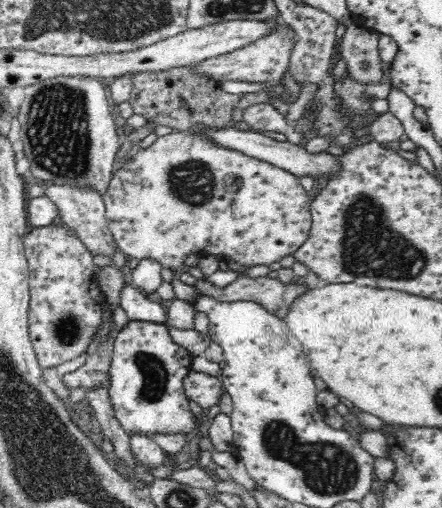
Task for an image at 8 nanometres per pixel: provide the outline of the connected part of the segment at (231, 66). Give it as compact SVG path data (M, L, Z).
M277 21L274 27L266 34L259 36L255 41L248 43L245 47L221 55L218 58L207 59L206 62L199 63L198 66L191 66L195 72L203 72L217 81L224 80L246 80L255 83L278 82L289 72L291 53L297 41L295 28L291 24Z

